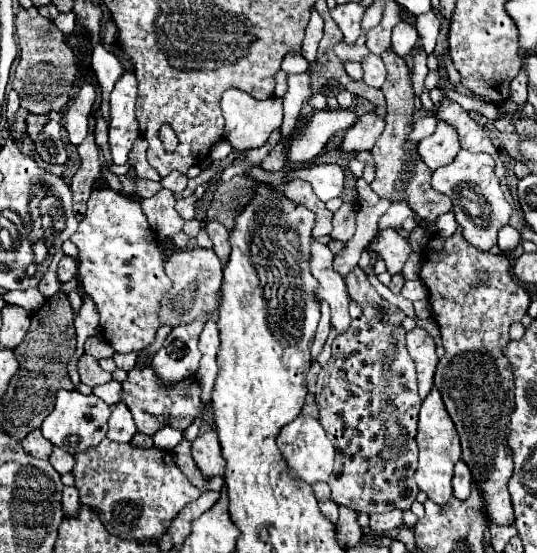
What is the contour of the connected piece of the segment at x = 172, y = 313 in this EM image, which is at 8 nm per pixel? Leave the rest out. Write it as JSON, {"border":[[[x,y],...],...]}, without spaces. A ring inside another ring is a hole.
{"border":[[[194,248],[194,250],[174,250],[170,254],[170,258],[166,260],[166,274],[172,280],[172,288],[168,290],[168,294],[164,296],[164,300],[160,302],[160,324],[162,326],[182,326],[186,322],[194,322],[194,318],[202,318],[202,314],[206,314],[206,320],[210,320],[216,314],[216,296],[222,284],[222,264],[216,256],[214,250],[206,250],[206,248]]]}

